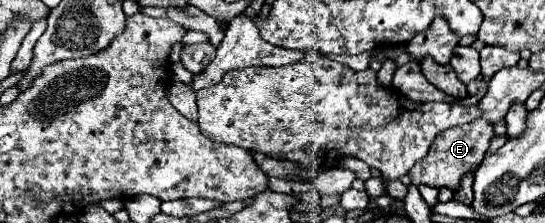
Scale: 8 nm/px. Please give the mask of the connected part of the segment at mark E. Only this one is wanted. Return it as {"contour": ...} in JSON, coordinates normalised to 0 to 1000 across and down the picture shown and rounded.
{"contour":[[[868,543],[868,552],[842,561],[842,570],[806,596],[802,623],[794,632],[787,686],[772,722],[765,722],[765,740],[758,740],[758,758],[750,767],[754,821],[758,830],[787,830],[787,839],[802,839],[802,848],[824,839],[835,857],[842,839],[846,785],[879,749],[890,677],[897,668],[901,614],[905,614],[905,561],[897,561],[894,543]]]}

